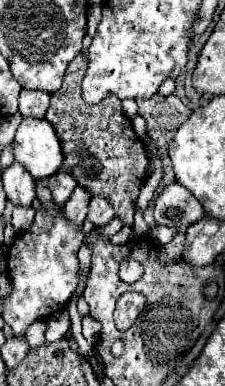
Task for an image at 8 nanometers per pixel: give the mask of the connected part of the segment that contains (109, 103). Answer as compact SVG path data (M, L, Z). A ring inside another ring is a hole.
M77 53L63 77L61 89L51 95L51 105L45 115L45 119L55 127L65 153L65 163L59 171L73 173L77 183L91 195L109 197L111 205L115 207L115 215L125 225L131 225L133 199L137 199L145 183L149 157L145 153L145 145L137 139L129 117L121 113L119 97L105 97L101 105L85 105L81 101L81 79L87 65L87 57Z

